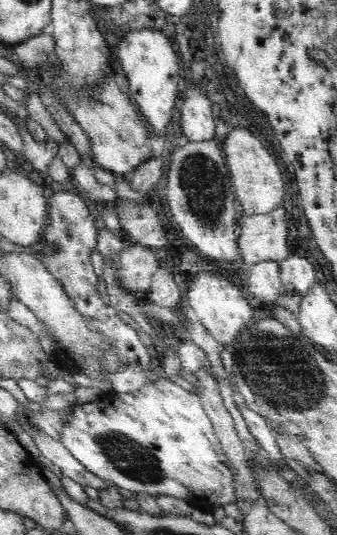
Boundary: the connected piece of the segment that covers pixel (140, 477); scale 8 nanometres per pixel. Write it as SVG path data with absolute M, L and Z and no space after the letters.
M161 378L137 391L101 397L89 404L73 404L61 438L87 469L119 488L186 500L202 510L237 501L228 456L196 393Z

